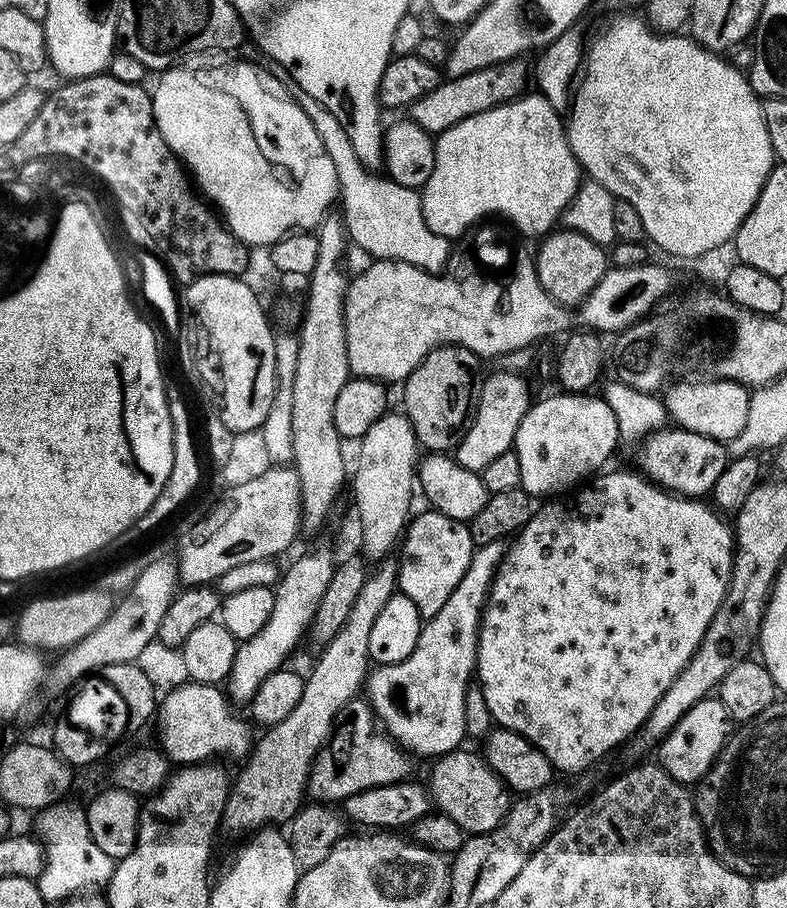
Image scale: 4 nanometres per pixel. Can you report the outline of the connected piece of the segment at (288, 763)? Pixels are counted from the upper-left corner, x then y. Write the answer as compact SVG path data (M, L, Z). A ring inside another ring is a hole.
M381 563L377 567L381 568L369 575L354 606L350 606L346 626L342 626L327 647L319 651L320 658L312 673L307 673L302 702L294 706L294 711L284 721L267 729L263 733L265 736L253 743L252 751L243 761L244 769L231 781L224 806L223 831L253 834L265 826L280 826L283 820L283 824L291 821L305 803L308 775L314 758L320 753L320 747L327 744L338 710L342 710L346 702L357 699L359 692L356 691L359 688L361 691L370 671L370 629L374 627L382 606L397 595L397 565L388 563Z

